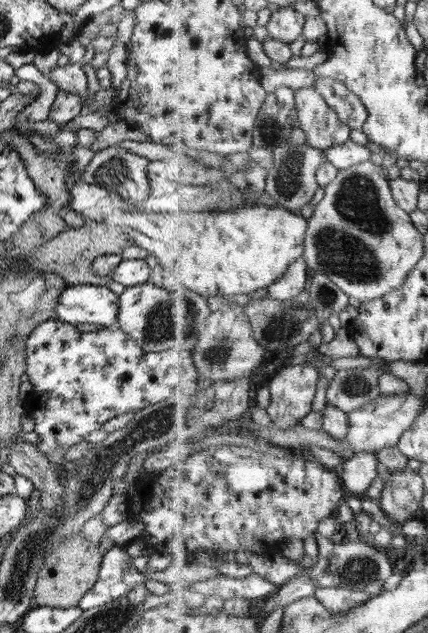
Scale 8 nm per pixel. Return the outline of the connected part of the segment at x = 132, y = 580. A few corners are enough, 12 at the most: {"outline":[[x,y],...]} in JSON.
{"outline":[[124,546],[101,557],[94,585],[77,607],[89,610],[153,582],[132,565]]}

